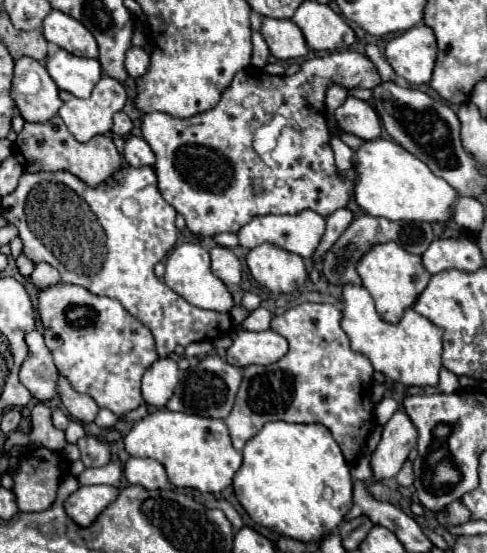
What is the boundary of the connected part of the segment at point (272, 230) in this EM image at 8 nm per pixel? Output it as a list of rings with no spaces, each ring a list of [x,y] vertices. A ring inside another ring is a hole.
[[[301,211],[299,215],[263,215],[263,217],[253,217],[249,223],[245,223],[239,231],[239,245],[245,249],[253,249],[261,243],[275,243],[287,251],[293,251],[301,255],[303,259],[311,259],[315,247],[319,245],[321,237],[325,233],[325,217],[315,213],[315,211]]]

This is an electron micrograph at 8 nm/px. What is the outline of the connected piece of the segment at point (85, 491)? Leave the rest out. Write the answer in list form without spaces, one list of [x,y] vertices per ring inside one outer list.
[[[81,485],[65,501],[67,515],[81,527],[89,527],[99,513],[117,499],[119,489],[113,485]]]

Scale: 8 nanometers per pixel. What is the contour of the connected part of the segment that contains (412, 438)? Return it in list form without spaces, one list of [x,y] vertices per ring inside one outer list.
[[[395,411],[393,417],[385,423],[381,443],[377,445],[371,457],[371,469],[375,473],[375,479],[395,477],[415,445],[417,445],[415,425],[411,423],[405,411]]]

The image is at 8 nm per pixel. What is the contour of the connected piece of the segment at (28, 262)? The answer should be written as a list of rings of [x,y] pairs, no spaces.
[[[23,253],[17,257],[17,269],[19,269],[19,273],[21,273],[25,279],[31,277],[31,273],[35,271],[35,265],[37,265],[37,263],[33,263],[33,259],[29,259],[29,257],[23,255]]]

